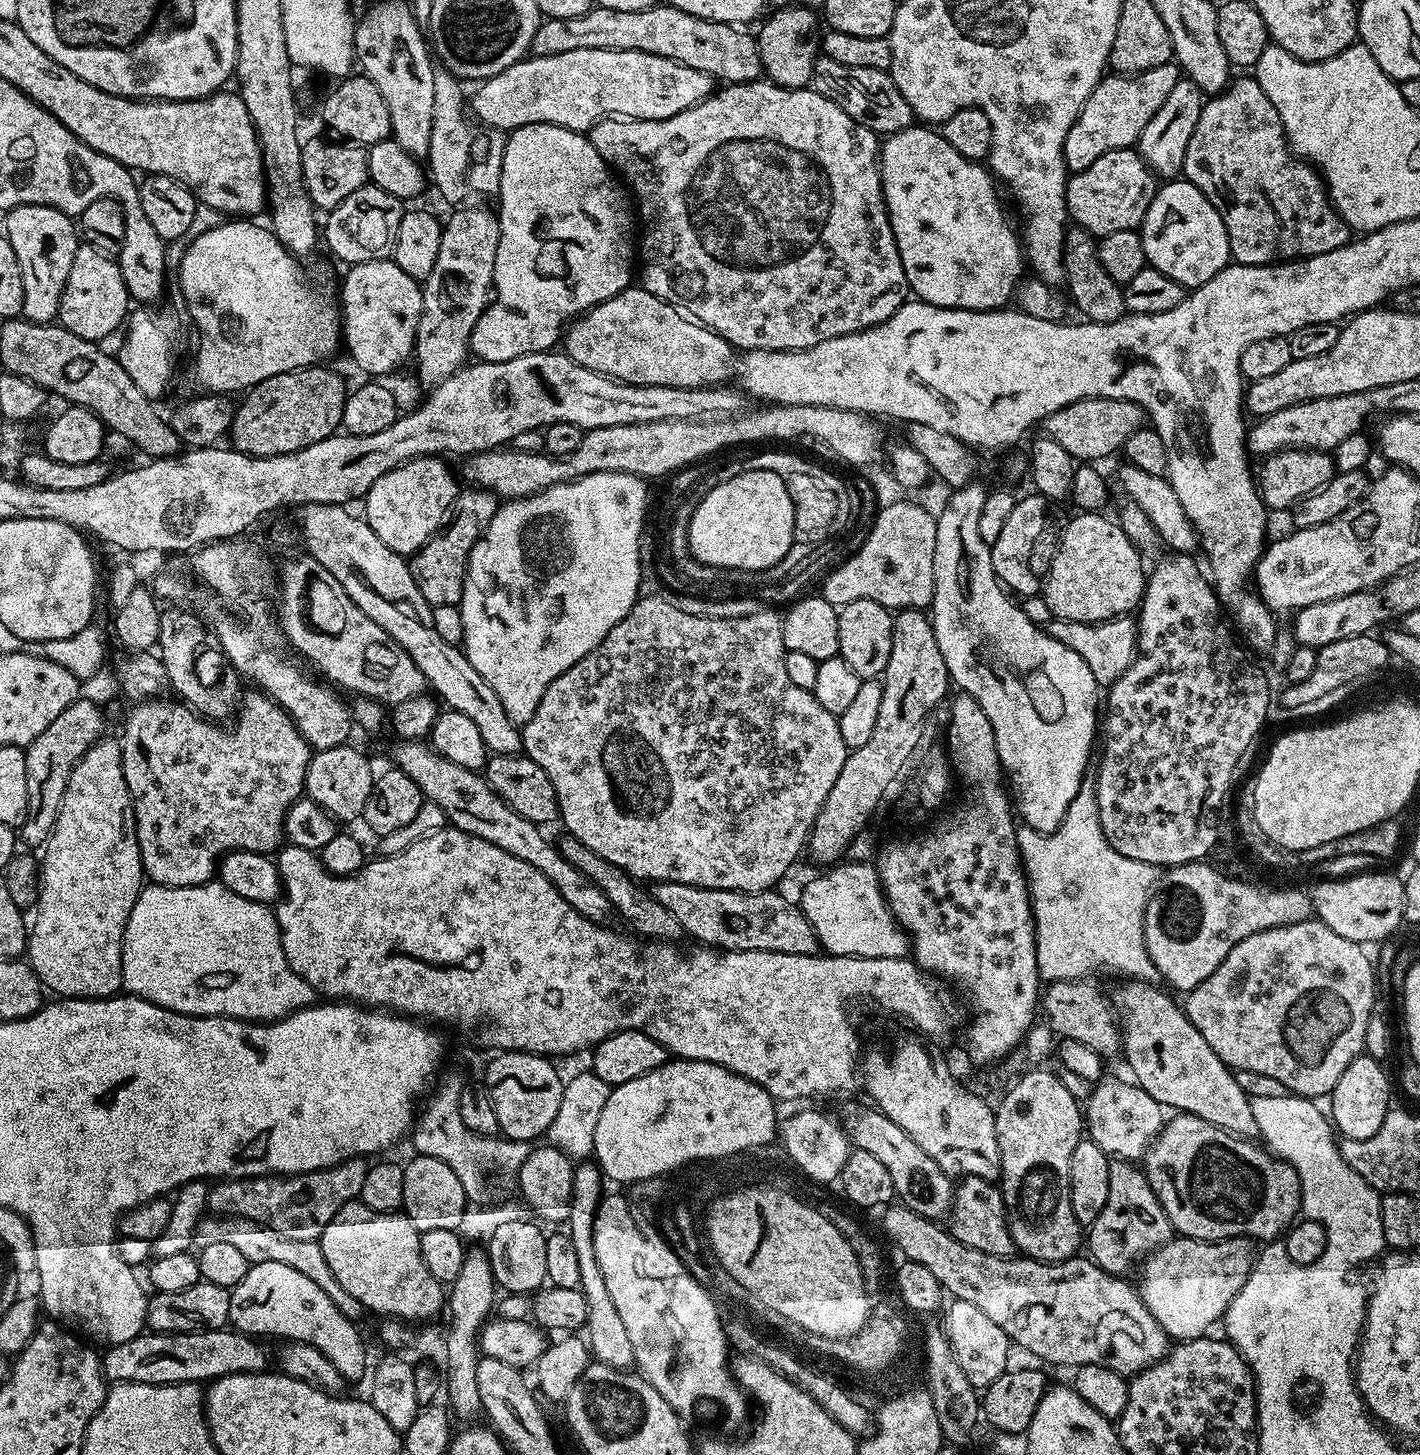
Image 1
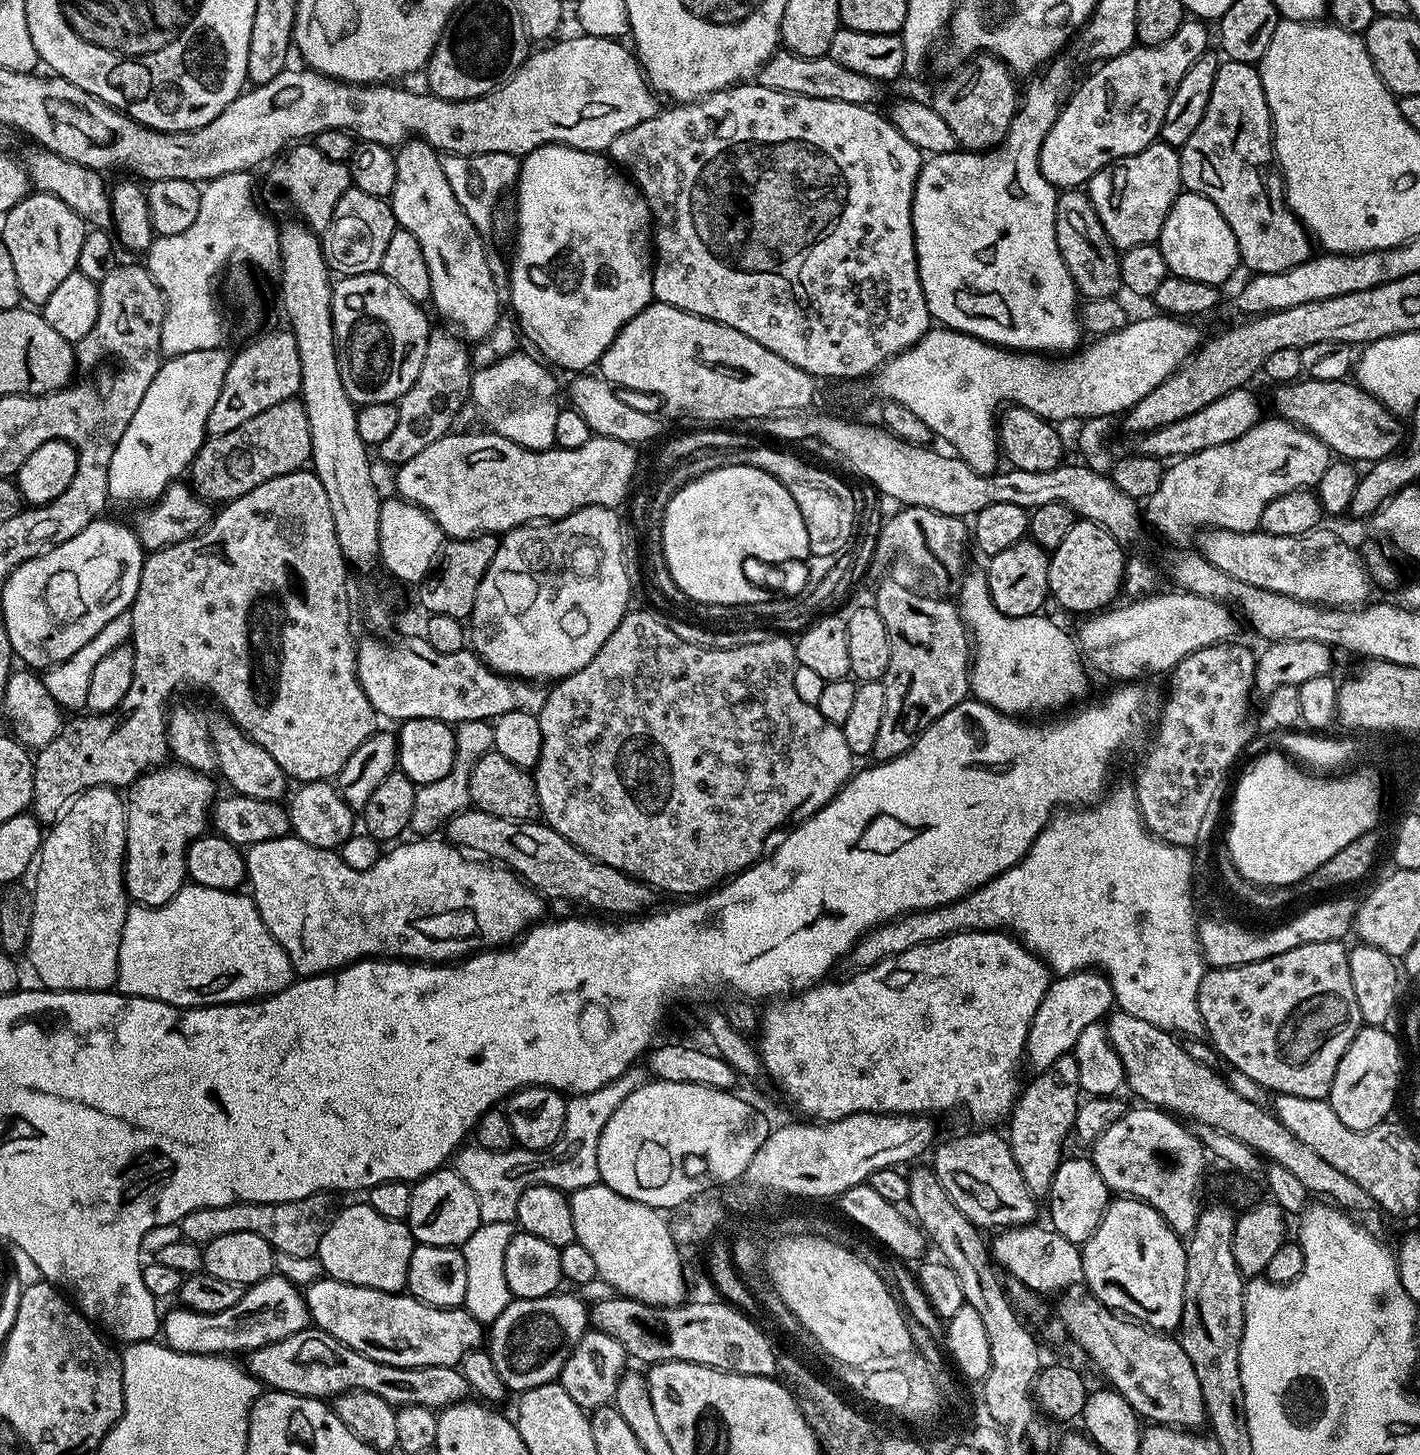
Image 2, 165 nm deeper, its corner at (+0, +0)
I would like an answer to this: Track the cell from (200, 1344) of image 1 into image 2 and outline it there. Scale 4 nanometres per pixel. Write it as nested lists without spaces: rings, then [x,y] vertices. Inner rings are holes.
[[[315,1326],[298,1330],[278,1342],[252,1349],[247,1353],[246,1367],[253,1378],[273,1392],[335,1398],[343,1392],[353,1392],[361,1388],[370,1394],[378,1394],[378,1398],[386,1398],[386,1402],[390,1402],[397,1410],[410,1406],[443,1410],[450,1404],[469,1399],[470,1396],[468,1383],[459,1367],[386,1366],[386,1362],[374,1362],[374,1358],[366,1358],[366,1354],[350,1350],[350,1346],[338,1342],[338,1338],[330,1338],[330,1334]]]

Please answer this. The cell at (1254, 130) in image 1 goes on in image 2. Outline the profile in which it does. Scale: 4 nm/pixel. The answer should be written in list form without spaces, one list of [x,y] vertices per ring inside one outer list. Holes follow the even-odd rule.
[[[1229,59],[1221,63],[1214,78],[1214,90],[1210,90],[1210,102],[1206,102],[1206,114],[1202,114],[1202,122],[1198,122],[1194,134],[1186,138],[1178,151],[1181,185],[1189,192],[1210,198],[1210,202],[1218,206],[1222,218],[1226,218],[1226,226],[1234,230],[1240,263],[1245,269],[1249,268],[1249,273],[1278,274],[1312,259],[1314,241],[1308,229],[1294,215],[1290,205],[1278,198],[1278,192],[1275,192],[1278,188],[1278,168],[1274,163],[1272,146],[1272,115],[1257,65]]]

